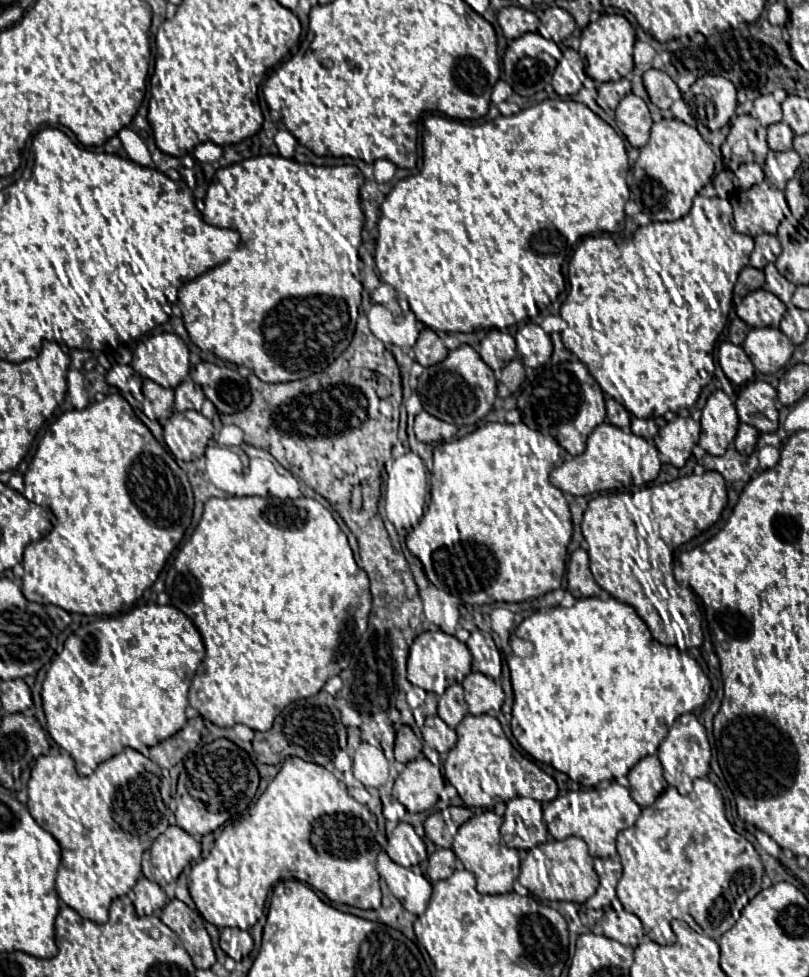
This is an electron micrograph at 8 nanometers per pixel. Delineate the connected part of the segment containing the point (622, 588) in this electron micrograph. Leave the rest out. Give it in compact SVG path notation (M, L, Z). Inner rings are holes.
M606 493L606 495L592 499L584 511L582 533L584 533L584 539L588 541L590 571L596 579L596 583L604 591L608 591L614 599L636 609L636 613L646 621L646 625L652 631L656 641L660 641L662 645L670 645L670 643L678 645L680 641L676 641L676 633L670 629L670 635L668 635L668 629L664 629L664 621L662 621L658 609L650 603L650 599L644 593L642 583L636 579L636 575L632 571L632 565L630 565L632 555L628 551L630 543L624 543L624 541L636 541L636 525L632 521L632 513L628 515L628 511L626 511L624 499L626 499L626 495L622 495L622 499L620 499L618 493Z

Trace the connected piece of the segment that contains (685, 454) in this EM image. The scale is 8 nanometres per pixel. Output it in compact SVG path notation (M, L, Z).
M676 417L666 423L658 435L654 437L656 449L674 465L684 467L688 457L692 455L692 447L698 443L700 423L692 417Z

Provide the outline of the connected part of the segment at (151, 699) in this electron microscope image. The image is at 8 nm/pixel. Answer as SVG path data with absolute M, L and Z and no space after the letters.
M142 605L120 617L92 621L68 635L63 651L52 661L42 683L48 733L72 755L82 777L126 747L142 749L158 745L184 727L190 681L202 659L204 643L198 629L172 605Z

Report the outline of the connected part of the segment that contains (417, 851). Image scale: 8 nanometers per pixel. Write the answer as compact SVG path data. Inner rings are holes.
M400 823L392 831L392 835L388 837L386 853L394 863L398 863L402 867L412 867L412 865L426 861L426 845L416 835L416 831L410 823Z

